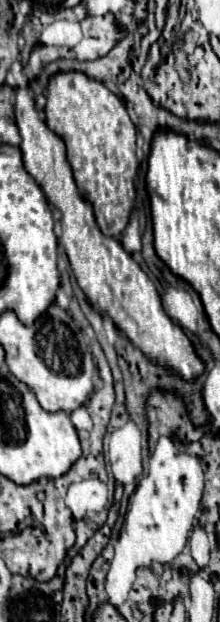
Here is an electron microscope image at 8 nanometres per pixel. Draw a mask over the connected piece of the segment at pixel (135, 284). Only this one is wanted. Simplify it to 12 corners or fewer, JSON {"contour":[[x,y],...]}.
{"contour":[[16,93],[26,171],[60,209],[78,285],[138,347],[202,373],[148,275],[102,235],[64,141]]}

